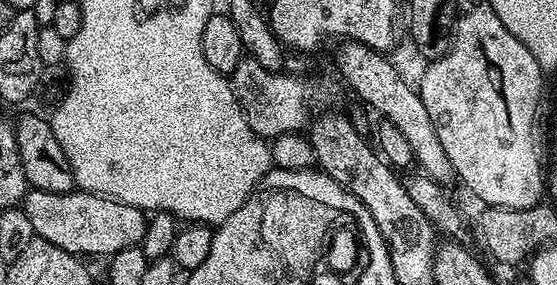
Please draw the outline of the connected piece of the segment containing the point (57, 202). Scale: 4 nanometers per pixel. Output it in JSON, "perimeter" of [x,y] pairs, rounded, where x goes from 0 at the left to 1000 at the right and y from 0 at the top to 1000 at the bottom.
{"perimeter":[[[52,660],[43,681],[39,730],[66,832],[83,853],[97,853],[97,867],[111,867],[111,881],[138,895],[199,895],[226,867],[250,860],[266,793],[260,737],[149,670],[92,677]]]}

